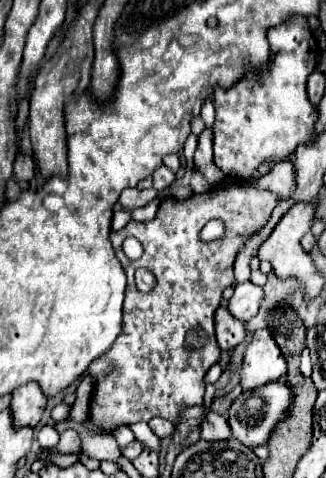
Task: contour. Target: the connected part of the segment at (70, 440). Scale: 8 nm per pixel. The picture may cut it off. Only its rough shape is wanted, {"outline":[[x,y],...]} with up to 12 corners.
{"outline":[[76,430],[60,434],[60,444],[52,450],[70,454],[82,452],[82,438]]}

